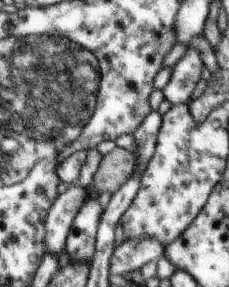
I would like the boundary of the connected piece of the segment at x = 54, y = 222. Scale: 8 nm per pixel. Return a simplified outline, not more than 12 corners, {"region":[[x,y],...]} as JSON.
{"region":[[69,184],[44,223],[47,252],[65,257],[68,233],[90,193]]}

